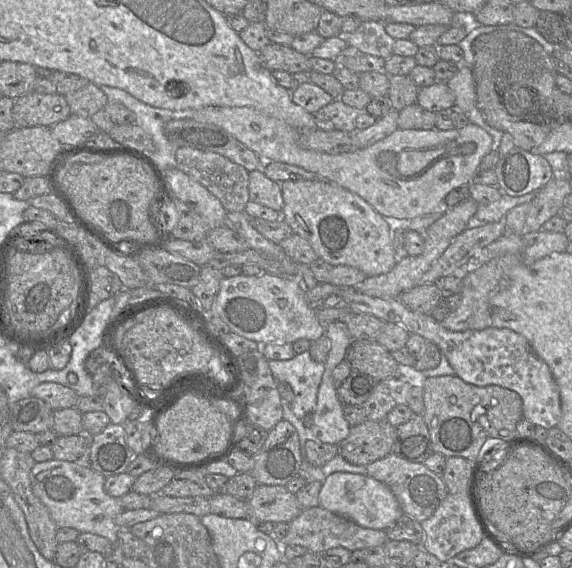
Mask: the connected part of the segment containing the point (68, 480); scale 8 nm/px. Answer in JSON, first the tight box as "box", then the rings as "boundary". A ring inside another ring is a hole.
{"box":[30,459,124,545],"boundary":[[[51,459],[35,462],[30,473],[30,481],[34,494],[47,507],[58,528],[71,527],[80,533],[89,532],[108,539],[116,545],[120,527],[116,524],[116,517],[124,510],[120,498],[110,496],[104,489],[105,476],[95,471],[86,462],[64,461]]]}

